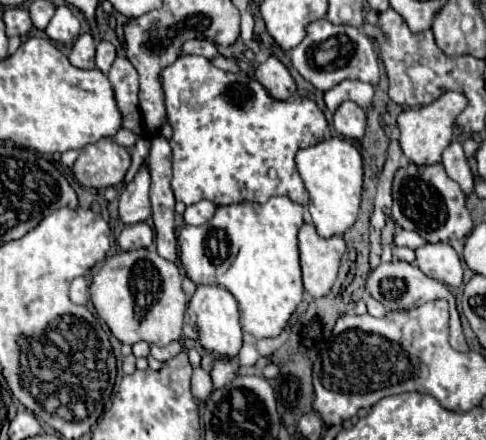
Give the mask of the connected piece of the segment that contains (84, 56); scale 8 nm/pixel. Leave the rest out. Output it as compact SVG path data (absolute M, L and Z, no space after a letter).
M89 32L77 38L69 54L69 60L77 68L95 68L95 40Z

